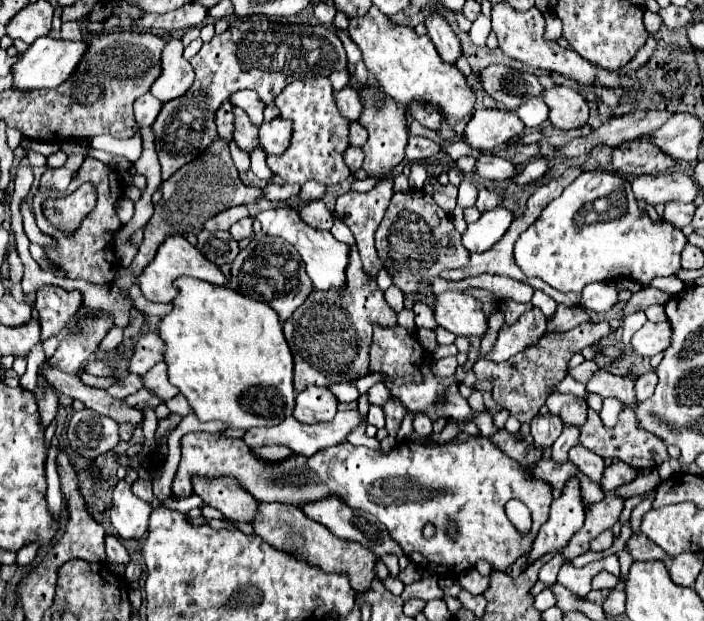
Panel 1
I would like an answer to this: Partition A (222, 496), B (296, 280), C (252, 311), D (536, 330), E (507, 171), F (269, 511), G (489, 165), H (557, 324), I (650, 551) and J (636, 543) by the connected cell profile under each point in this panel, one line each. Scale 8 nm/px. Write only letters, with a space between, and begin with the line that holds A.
A
B
C
D
E G
F
H
I J

